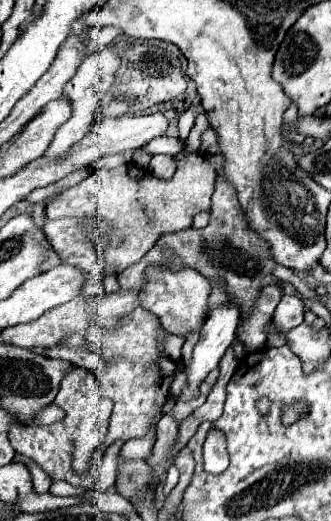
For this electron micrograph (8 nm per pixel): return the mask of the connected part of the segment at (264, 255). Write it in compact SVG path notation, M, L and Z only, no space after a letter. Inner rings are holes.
M218 175L216 191L212 195L212 211L210 211L210 225L206 229L182 229L172 235L164 235L158 239L158 243L142 257L140 263L134 267L128 267L118 275L118 283L122 289L134 289L138 291L144 283L144 269L148 265L158 265L166 261L166 251L172 251L174 257L170 259L172 269L180 267L192 267L200 271L206 279L222 279L228 287L228 293L242 305L244 311L248 311L260 291L260 287L270 285L276 281L272 275L272 267L276 261L272 259L270 245L264 243L250 227L244 217L244 211L236 199L236 191L232 185Z

